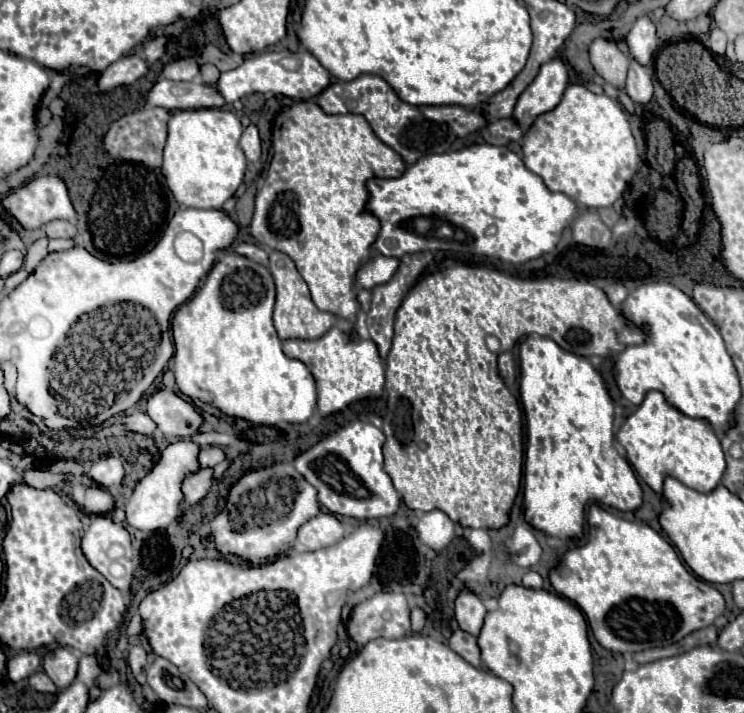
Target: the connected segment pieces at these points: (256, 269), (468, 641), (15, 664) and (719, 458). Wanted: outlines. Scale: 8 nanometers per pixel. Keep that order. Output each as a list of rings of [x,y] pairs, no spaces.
[[[228,253],[212,267],[200,291],[188,299],[172,319],[172,337],[176,345],[174,377],[182,395],[214,405],[228,417],[240,417],[256,425],[298,425],[310,419],[316,409],[314,377],[302,361],[292,361],[282,351],[282,341],[272,325],[274,295],[270,271],[246,257]]]
[[[454,631],[450,637],[450,649],[454,653],[458,653],[464,661],[468,661],[474,667],[482,665],[482,657],[480,657],[480,647],[476,643],[476,639],[464,631]]]
[[[20,651],[16,657],[8,659],[8,679],[10,681],[20,681],[40,669],[40,655],[36,651]]]
[[[650,391],[638,411],[634,411],[616,433],[616,441],[622,445],[626,459],[634,467],[641,479],[650,485],[650,489],[662,497],[664,479],[674,477],[684,485],[710,493],[720,485],[720,479],[726,469],[724,451],[720,439],[712,427],[700,419],[690,419],[678,409],[670,407],[662,393]]]

